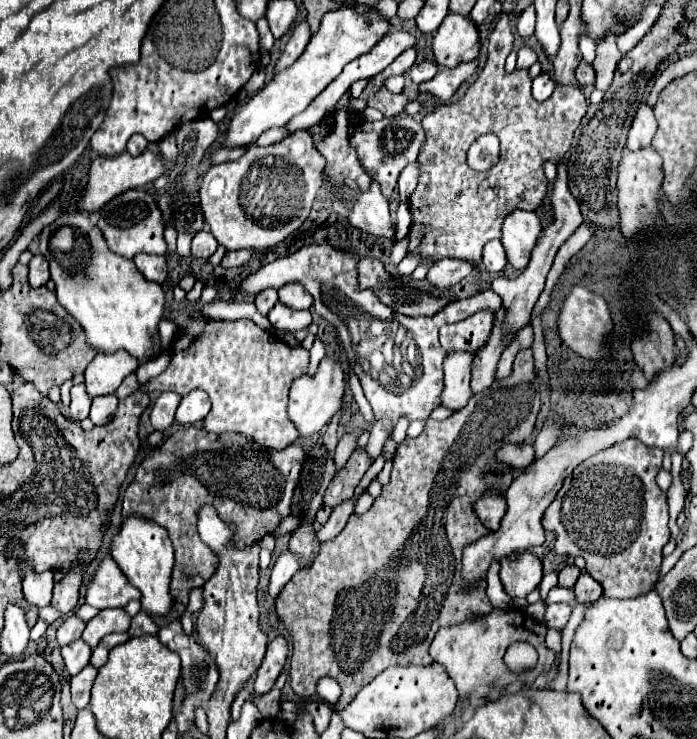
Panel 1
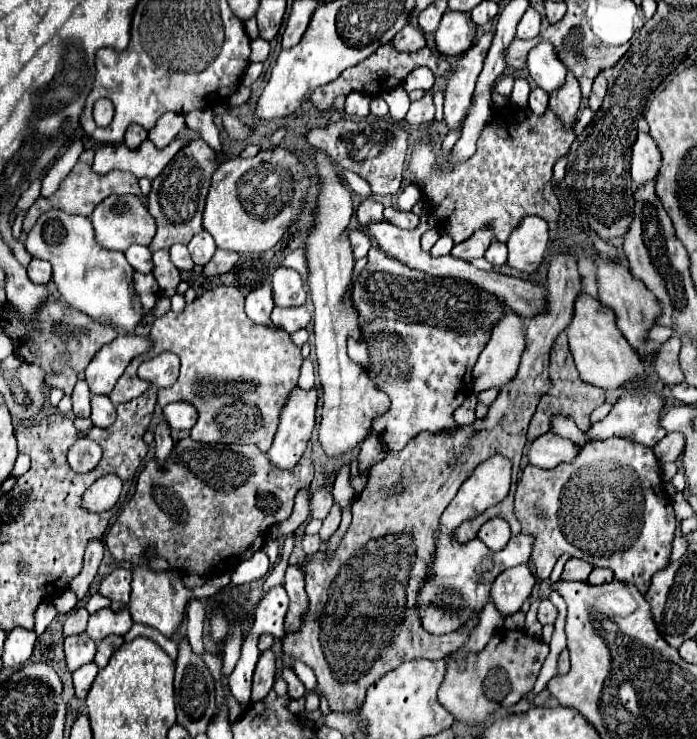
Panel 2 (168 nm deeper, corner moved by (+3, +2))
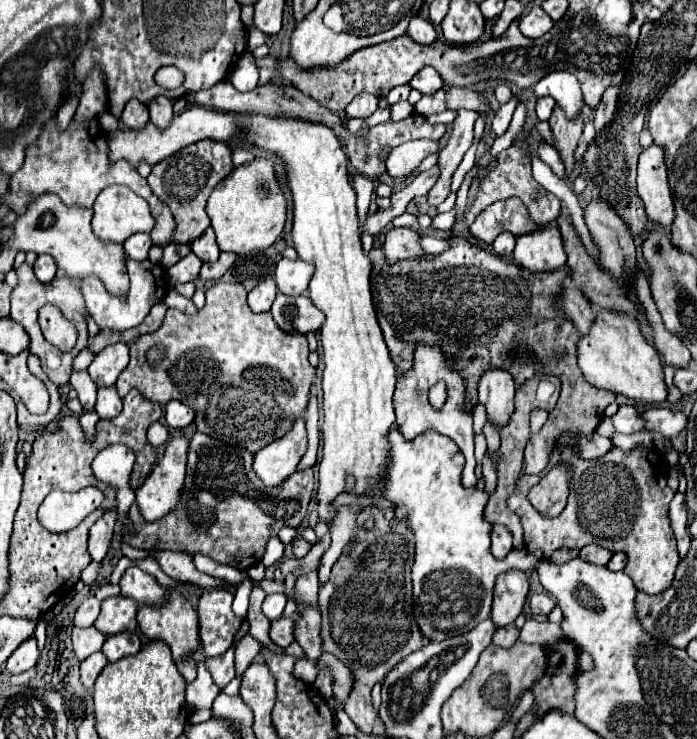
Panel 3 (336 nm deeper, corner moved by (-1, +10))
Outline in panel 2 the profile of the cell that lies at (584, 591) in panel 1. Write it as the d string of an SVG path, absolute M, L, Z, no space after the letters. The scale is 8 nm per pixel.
M594 568L590 578L588 578L588 582L594 584L594 586L602 584L602 582L612 582L612 580L614 580L614 572L608 570L608 568Z

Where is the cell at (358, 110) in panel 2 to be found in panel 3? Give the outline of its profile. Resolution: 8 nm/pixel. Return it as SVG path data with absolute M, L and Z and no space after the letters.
M358 94L348 104L348 118L368 118L378 108L378 98L374 94Z

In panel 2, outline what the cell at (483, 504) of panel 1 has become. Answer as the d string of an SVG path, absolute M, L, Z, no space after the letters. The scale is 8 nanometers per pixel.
M492 518L492 520L488 520L488 522L480 528L478 538L480 538L490 550L498 552L498 550L502 550L502 548L508 544L508 540L510 540L510 526L508 526L508 522L502 520L502 518Z

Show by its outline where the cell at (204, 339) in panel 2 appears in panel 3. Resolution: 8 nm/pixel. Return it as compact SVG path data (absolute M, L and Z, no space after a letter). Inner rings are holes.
M216 282L206 290L206 306L196 314L188 316L180 310L168 310L156 332L142 334L130 346L130 364L116 382L118 396L124 398L132 388L138 388L146 398L158 404L180 400L196 412L194 424L200 432L252 452L288 432L294 420L304 414L314 380L314 368L308 362L308 342L304 334L286 334L286 330L278 330L270 312L254 314L247 304L247 295L246 288L238 282ZM152 346L166 348L166 358L156 368L144 362L144 354Z

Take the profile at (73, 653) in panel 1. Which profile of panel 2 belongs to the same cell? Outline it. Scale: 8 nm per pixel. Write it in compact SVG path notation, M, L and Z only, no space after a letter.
M76 634L76 636L68 636L64 640L64 652L66 652L66 664L68 670L74 672L80 666L88 664L94 660L96 656L96 642L88 638L88 634Z

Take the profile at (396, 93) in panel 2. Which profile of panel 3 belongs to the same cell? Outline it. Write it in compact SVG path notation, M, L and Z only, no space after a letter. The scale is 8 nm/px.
M398 102L392 106L392 120L408 118L412 112L414 112L414 106L410 102Z

